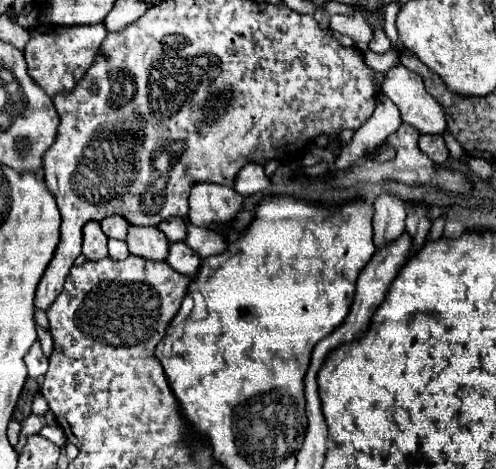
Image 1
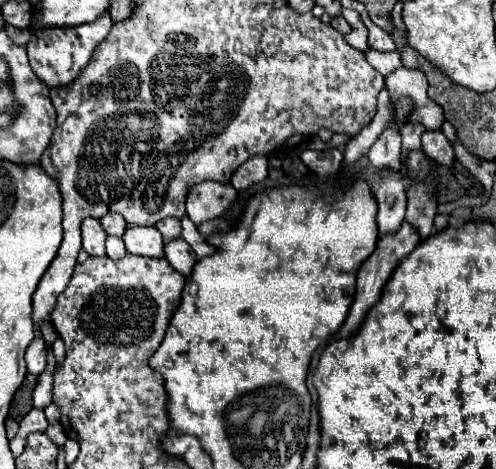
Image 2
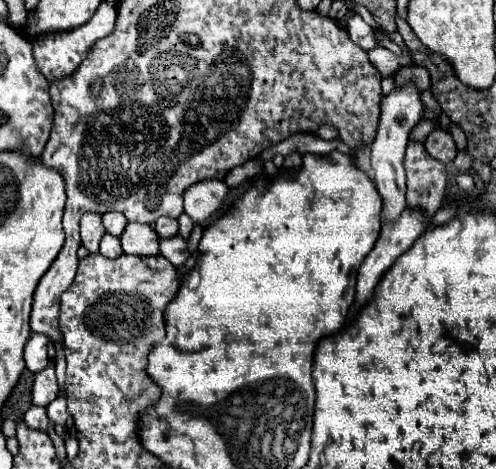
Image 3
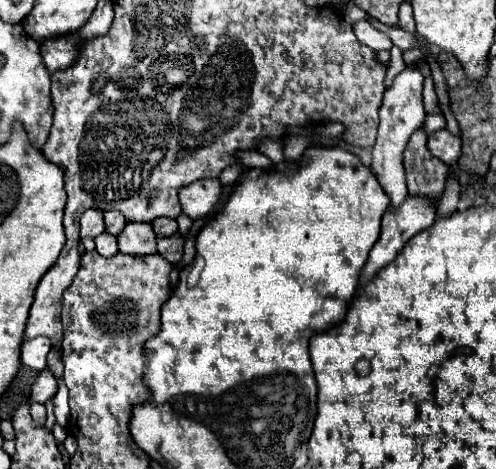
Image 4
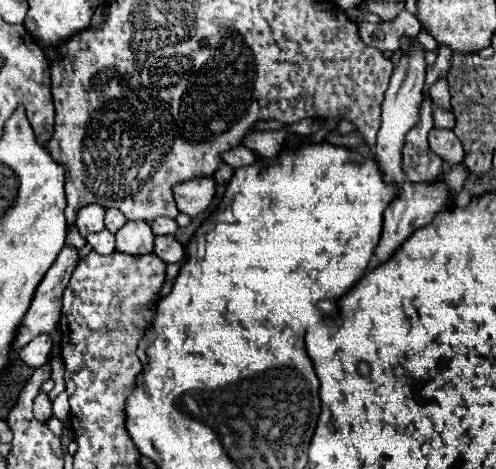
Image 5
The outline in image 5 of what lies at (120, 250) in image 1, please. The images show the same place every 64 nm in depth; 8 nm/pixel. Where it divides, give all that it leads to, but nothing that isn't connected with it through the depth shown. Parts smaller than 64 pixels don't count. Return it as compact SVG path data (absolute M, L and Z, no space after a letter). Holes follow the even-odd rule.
M102 230L98 234L88 236L88 244L102 256L108 256L108 254L112 254L116 250L114 248L114 234L110 234L108 230Z

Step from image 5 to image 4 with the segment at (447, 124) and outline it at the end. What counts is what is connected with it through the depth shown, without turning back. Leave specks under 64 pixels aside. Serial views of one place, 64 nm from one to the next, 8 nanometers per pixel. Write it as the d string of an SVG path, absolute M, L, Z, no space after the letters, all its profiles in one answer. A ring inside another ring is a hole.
M428 114L422 128L426 130L426 134L432 134L432 132L436 132L440 128L446 128L446 120L444 120L442 114Z

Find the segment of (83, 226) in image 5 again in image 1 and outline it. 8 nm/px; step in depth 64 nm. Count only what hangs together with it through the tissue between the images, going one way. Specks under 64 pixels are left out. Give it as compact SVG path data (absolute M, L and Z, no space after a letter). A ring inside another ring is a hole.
M88 222L84 226L84 242L82 242L82 254L86 256L86 260L100 260L108 256L108 248L106 248L108 238L104 236L102 228L98 222Z

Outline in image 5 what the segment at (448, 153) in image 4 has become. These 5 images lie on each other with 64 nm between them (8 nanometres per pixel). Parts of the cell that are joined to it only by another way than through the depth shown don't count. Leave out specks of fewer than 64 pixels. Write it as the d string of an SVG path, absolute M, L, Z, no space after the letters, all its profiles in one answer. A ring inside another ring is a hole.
M434 128L428 136L428 142L430 142L430 150L434 154L438 154L446 164L454 166L454 164L462 162L462 158L464 158L462 144L452 130L436 130Z

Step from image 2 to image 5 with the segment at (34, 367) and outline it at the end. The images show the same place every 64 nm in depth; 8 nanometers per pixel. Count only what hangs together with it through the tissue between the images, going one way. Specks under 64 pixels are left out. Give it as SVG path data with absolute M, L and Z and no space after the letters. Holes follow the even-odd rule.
M40 334L32 342L28 342L24 348L20 348L18 356L28 366L42 368L48 362L48 358L50 358L50 348L52 348L50 336L48 334Z

